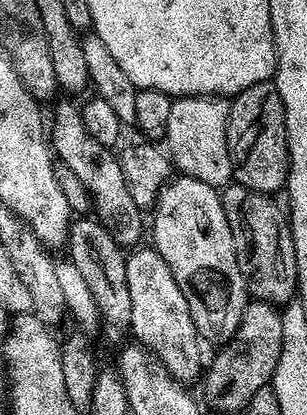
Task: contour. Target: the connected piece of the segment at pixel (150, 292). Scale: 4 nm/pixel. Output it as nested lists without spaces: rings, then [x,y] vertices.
[[[154,247],[140,248],[126,257],[125,276],[129,280],[131,305],[129,329],[135,333],[134,341],[154,352],[176,380],[191,384],[195,377],[196,381],[204,373],[205,358],[203,362],[204,347],[193,324],[193,316],[189,316],[189,304],[185,304],[185,296],[181,296],[181,288],[177,288],[169,264],[161,259]]]

